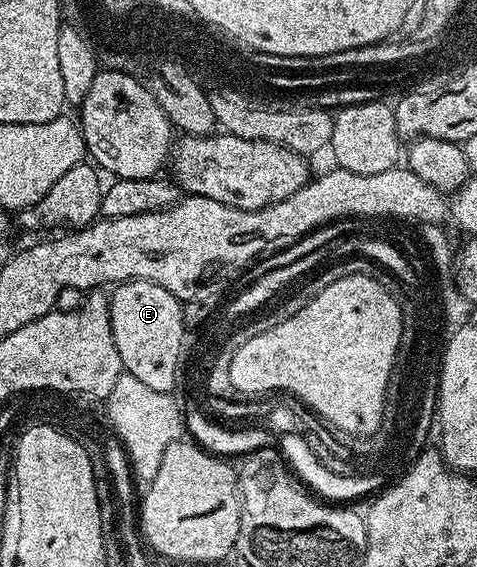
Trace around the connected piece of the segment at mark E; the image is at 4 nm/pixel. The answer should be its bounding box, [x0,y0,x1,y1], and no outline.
[109,281,183,393]

